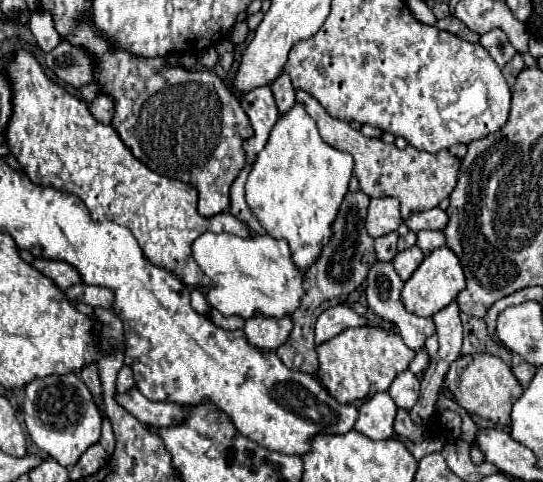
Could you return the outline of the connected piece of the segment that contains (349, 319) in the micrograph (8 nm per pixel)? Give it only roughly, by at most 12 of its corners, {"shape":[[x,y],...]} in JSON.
{"shape":[[346,305],[330,307],[316,321],[316,345],[348,327],[372,325]]}

